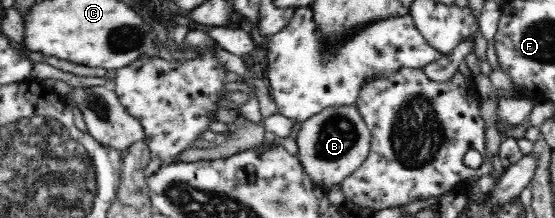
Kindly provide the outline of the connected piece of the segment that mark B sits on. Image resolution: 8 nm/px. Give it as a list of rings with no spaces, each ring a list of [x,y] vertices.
[[[355,104],[326,107],[301,122],[294,139],[298,147],[296,157],[306,176],[314,186],[326,190],[326,193],[335,185],[340,187],[366,161],[371,142],[370,130]]]

